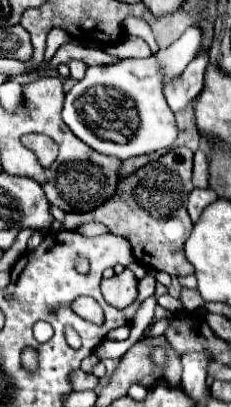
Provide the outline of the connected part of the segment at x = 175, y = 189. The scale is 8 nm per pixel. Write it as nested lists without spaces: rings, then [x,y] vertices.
[[[183,146],[175,148],[169,154],[163,154],[159,160],[141,166],[137,172],[121,176],[113,198],[97,206],[97,210],[65,214],[63,226],[69,228],[69,220],[101,222],[109,228],[111,234],[123,236],[131,244],[137,264],[141,264],[145,270],[167,272],[169,276],[179,278],[189,276],[193,274],[193,266],[185,260],[183,242],[189,238],[193,228],[193,222],[185,208],[187,196],[193,190],[191,164],[193,152]]]

